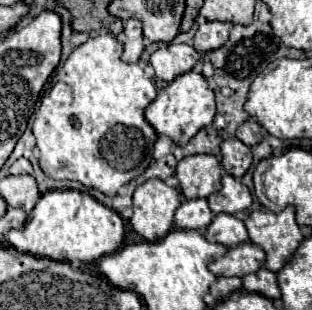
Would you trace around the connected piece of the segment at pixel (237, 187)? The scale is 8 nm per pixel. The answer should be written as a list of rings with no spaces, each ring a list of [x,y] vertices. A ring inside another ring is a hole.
[[[230,174],[222,176],[222,188],[212,196],[208,196],[206,200],[214,214],[220,214],[220,212],[236,214],[240,210],[246,210],[252,204],[250,190]]]

